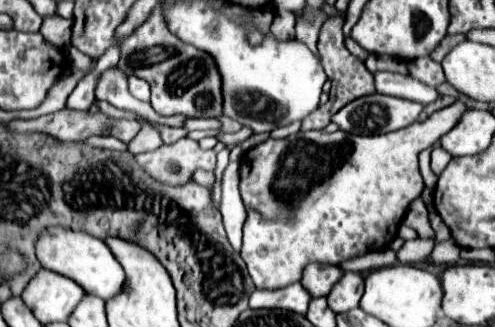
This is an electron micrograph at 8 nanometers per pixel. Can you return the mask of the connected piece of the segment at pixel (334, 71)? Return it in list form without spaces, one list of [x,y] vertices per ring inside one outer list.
[[[330,15],[326,19],[326,23],[320,27],[320,35],[318,35],[318,55],[320,55],[320,63],[332,83],[330,89],[330,99],[320,105],[312,115],[308,115],[302,121],[302,129],[310,131],[310,129],[324,129],[330,123],[330,117],[342,109],[344,105],[348,105],[350,101],[354,101],[356,97],[364,97],[364,95],[372,95],[374,89],[374,81],[372,81],[372,73],[366,69],[366,65],[362,61],[358,61],[344,45],[344,35],[342,35],[342,23],[344,19],[340,15]]]

